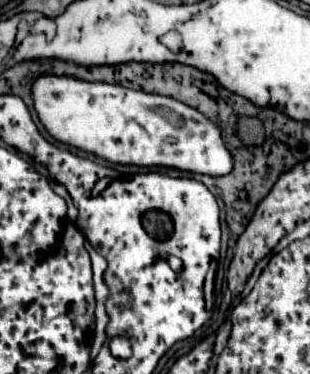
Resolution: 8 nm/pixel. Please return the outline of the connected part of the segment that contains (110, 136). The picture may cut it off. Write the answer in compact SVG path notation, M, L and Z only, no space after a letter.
M59 76L39 78L33 86L33 100L41 124L55 140L91 152L107 162L133 166L165 166L209 176L225 176L233 170L233 158L223 146L221 130L195 108L189 108L179 100L159 94L145 94L141 90L135 90L135 94L119 94L119 86L115 84L91 84Z

